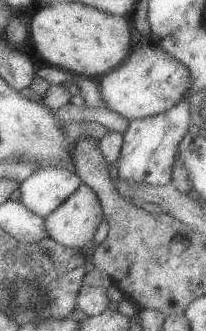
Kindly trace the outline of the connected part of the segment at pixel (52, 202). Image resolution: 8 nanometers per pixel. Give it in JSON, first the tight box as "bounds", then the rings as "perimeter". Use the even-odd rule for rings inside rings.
{"bounds":[19,168,81,217],"perimeter":[[[38,168],[19,183],[19,200],[33,214],[46,217],[81,184],[74,170]]]}

